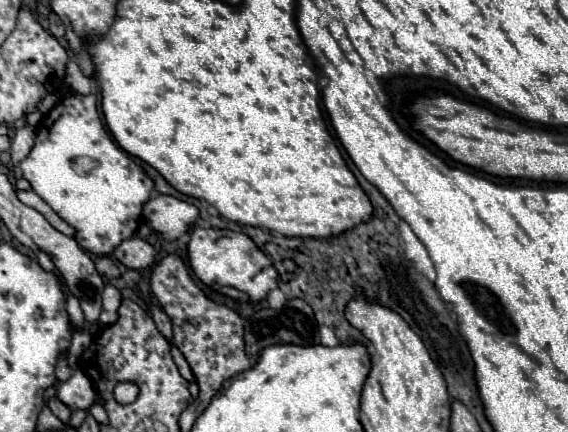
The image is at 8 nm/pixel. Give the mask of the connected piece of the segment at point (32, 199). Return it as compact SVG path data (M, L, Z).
M17 190L17 198L23 202L23 204L27 204L27 206L31 206L31 208L35 208L35 210L39 210L59 232L63 232L63 234L67 234L67 236L73 236L75 234L75 230L71 228L71 226L67 226L49 206L47 206L47 202L43 202L43 198L39 198L33 190L29 190L29 192L23 192L23 190Z

